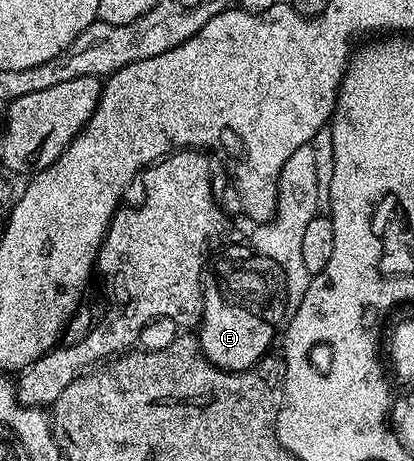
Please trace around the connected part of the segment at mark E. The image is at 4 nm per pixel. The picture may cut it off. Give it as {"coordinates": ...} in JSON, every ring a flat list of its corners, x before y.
{"coordinates":[[211,286,202,289,201,322,197,328,197,337,204,356,215,367,227,372,241,372,243,369,253,367,254,364,257,364,258,361,266,357,268,353,266,351,273,340,273,334,275,334,275,328,273,326,261,323,260,320,255,320,254,316,239,311,237,306,229,307,222,303,222,298]]}

